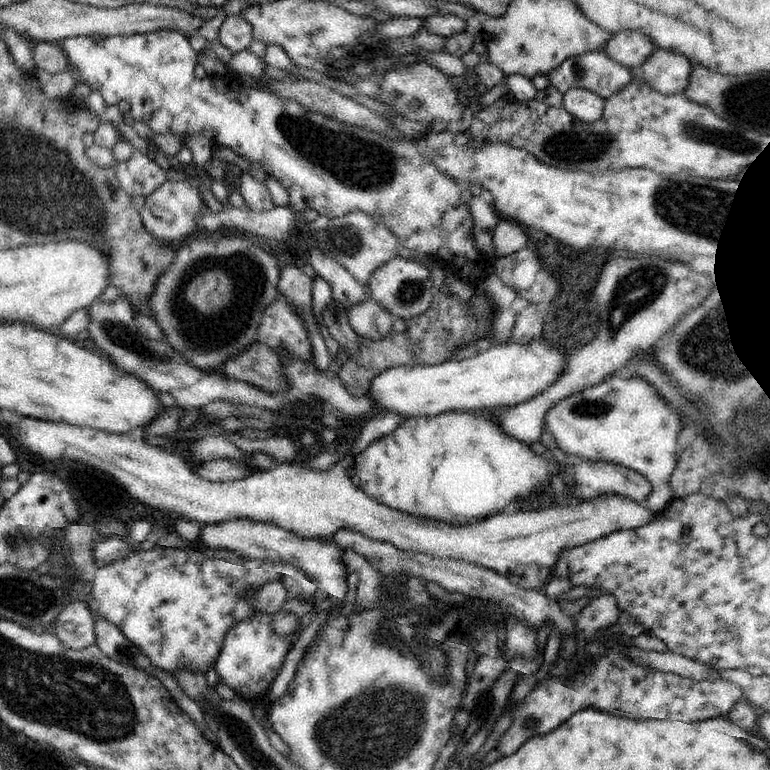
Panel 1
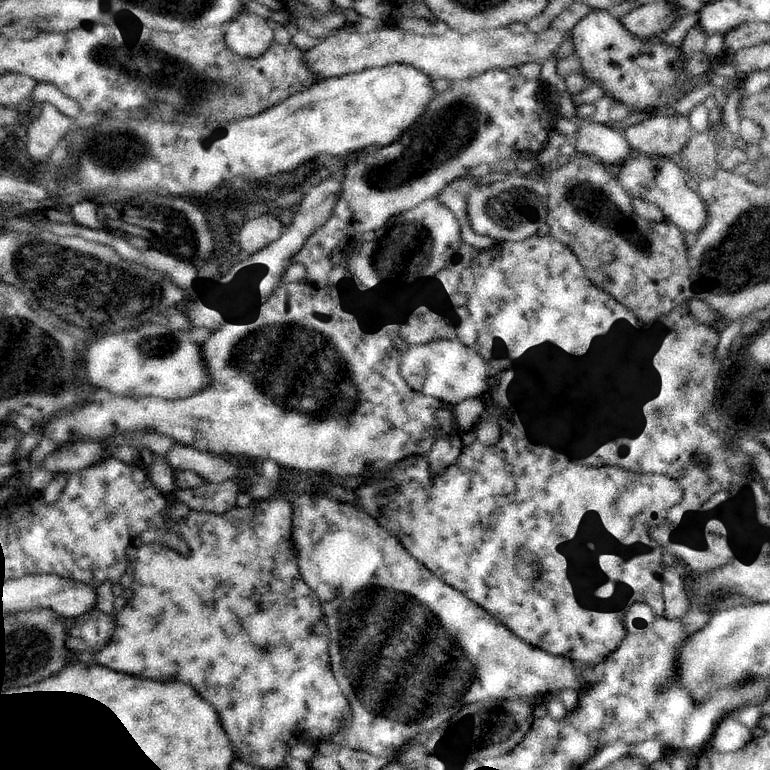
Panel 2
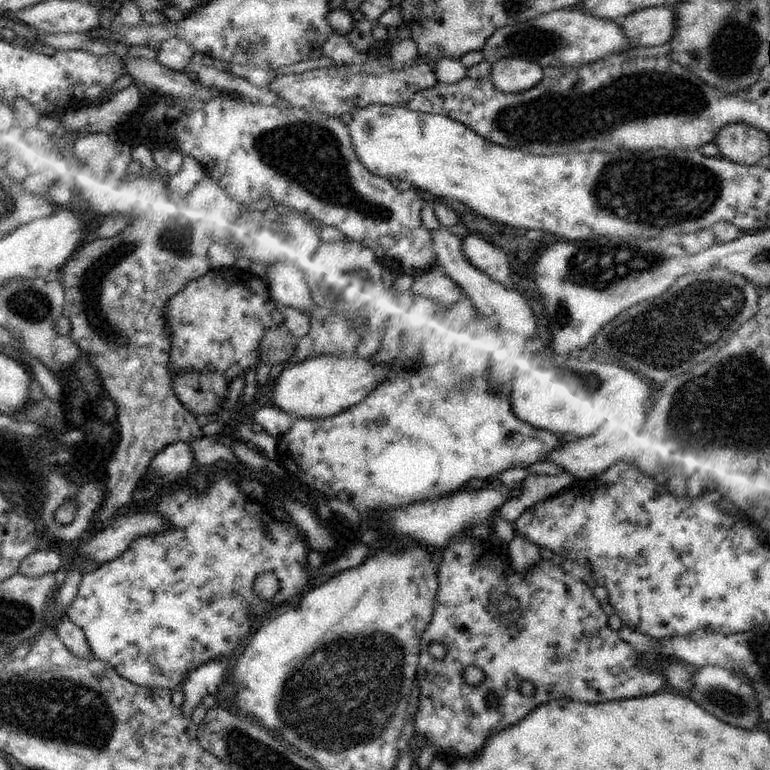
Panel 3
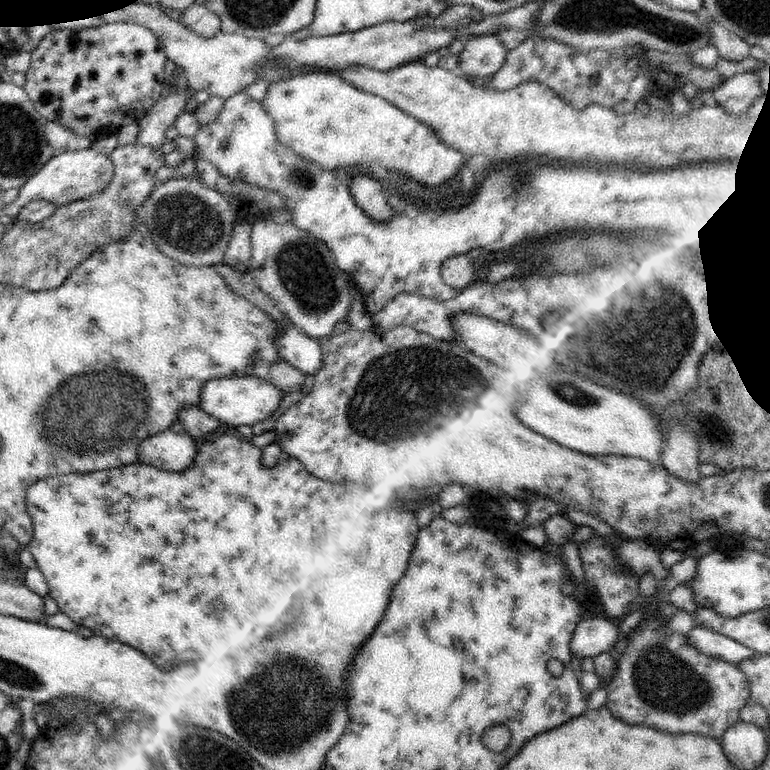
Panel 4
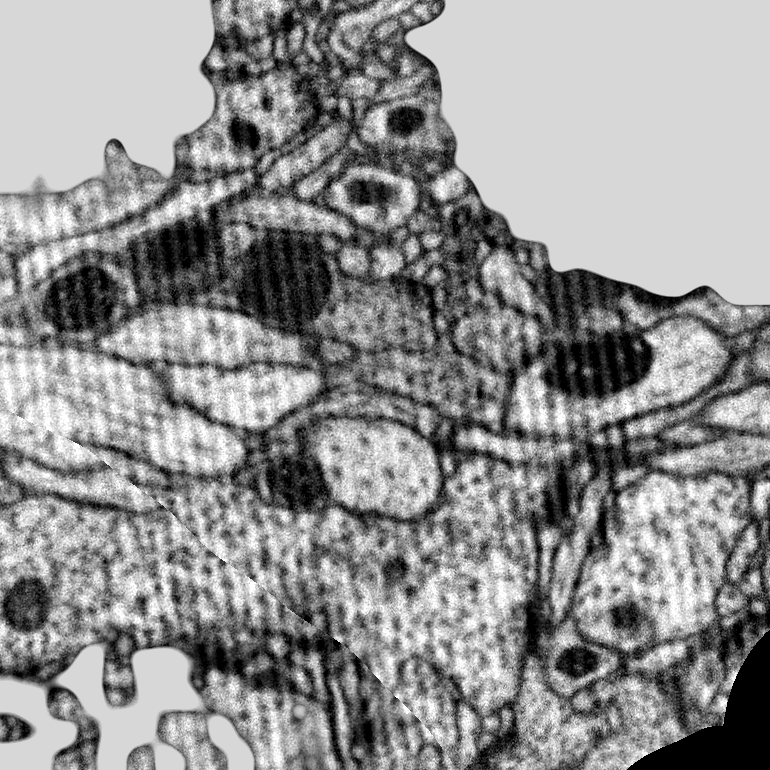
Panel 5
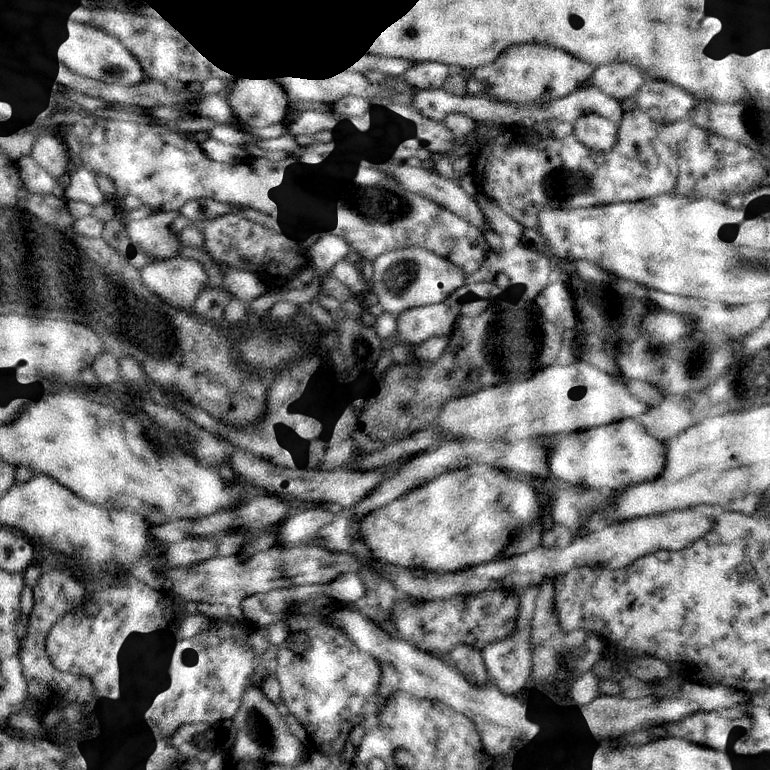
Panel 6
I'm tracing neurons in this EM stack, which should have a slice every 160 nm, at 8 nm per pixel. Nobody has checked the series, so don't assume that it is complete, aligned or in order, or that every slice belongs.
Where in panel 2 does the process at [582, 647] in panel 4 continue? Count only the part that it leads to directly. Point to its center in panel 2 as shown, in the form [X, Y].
[71, 599]

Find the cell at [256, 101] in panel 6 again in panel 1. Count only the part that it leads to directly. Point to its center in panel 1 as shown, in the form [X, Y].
[234, 34]

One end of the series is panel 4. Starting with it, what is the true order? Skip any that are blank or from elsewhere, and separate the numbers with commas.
4, 2, 3, 1, 6, 5

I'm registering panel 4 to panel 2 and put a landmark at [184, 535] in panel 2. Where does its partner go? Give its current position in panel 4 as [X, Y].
[513, 564]

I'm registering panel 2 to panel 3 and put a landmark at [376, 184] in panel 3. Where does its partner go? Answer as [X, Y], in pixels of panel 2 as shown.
[383, 145]

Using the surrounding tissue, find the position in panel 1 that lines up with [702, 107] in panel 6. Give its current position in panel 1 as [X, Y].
[676, 84]

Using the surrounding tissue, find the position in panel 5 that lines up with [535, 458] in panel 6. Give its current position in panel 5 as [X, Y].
[261, 401]

